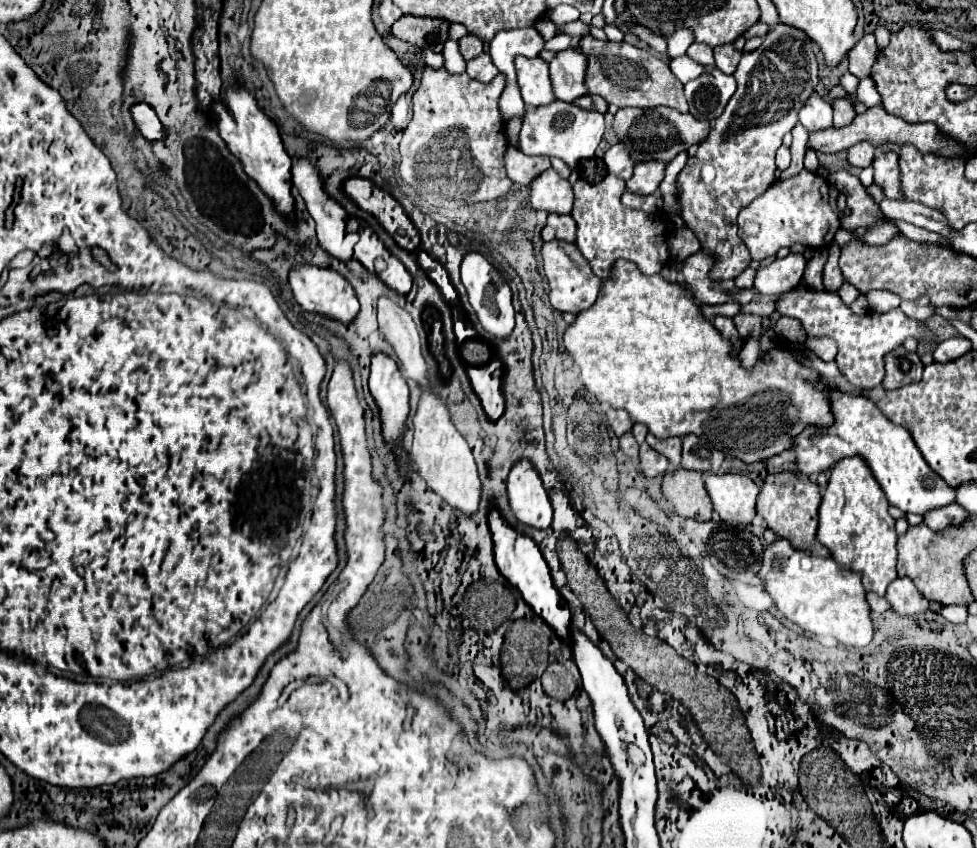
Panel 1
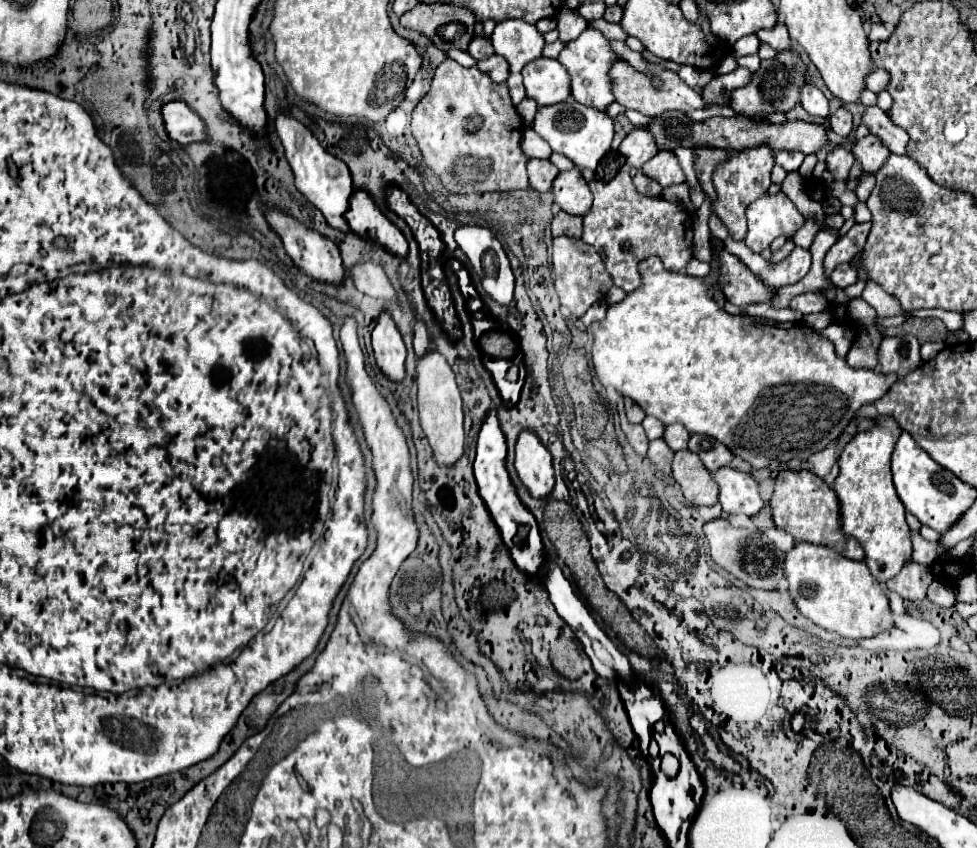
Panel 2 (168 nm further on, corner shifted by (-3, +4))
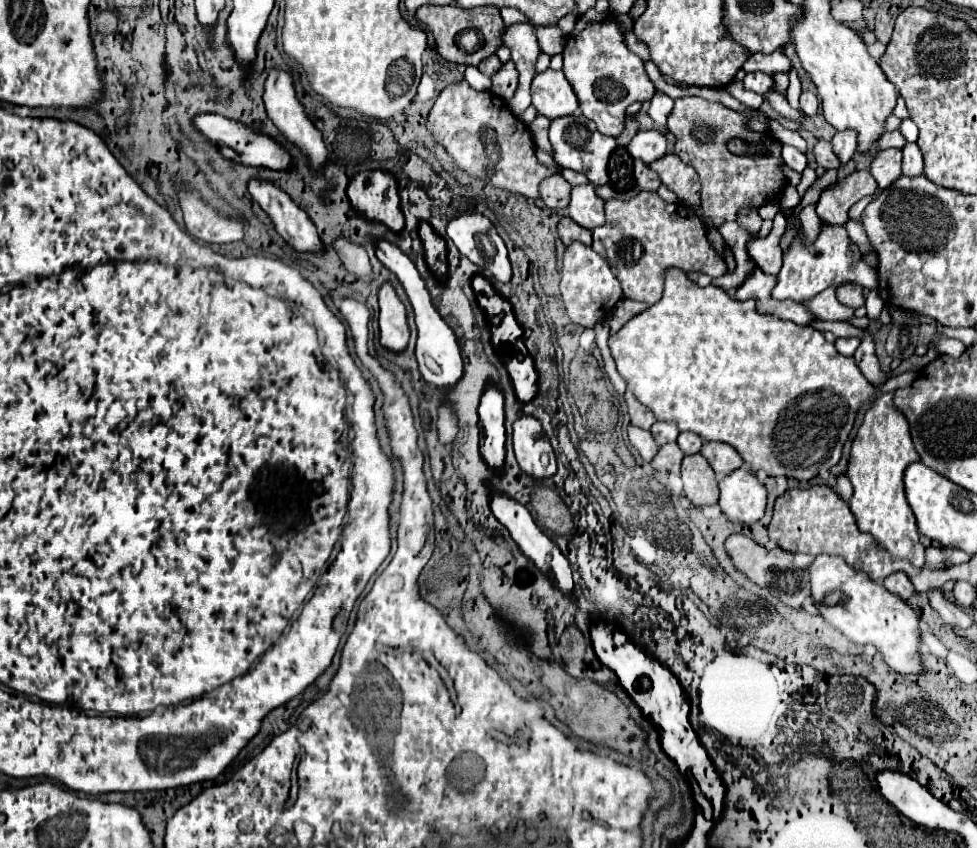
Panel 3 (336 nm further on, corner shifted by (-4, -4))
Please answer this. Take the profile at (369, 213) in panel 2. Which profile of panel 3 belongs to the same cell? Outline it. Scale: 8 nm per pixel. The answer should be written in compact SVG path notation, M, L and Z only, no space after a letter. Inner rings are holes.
M369 170L369 174L357 174L357 178L349 180L347 196L351 204L365 214L369 220L379 220L393 232L401 232L403 228L403 212L401 212L401 198L397 194L397 178L393 174L385 174L383 170Z

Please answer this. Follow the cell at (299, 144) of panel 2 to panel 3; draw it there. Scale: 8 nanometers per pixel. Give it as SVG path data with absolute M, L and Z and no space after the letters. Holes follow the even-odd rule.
M273 68L265 80L265 94L263 94L263 102L265 102L265 108L267 108L267 114L269 118L275 122L275 126L283 132L283 136L293 142L295 146L299 146L305 156L311 160L311 164L315 168L323 166L323 162L327 160L329 152L321 140L321 132L315 128L315 124L309 120L309 116L305 114L305 106L299 102L297 98L297 92L295 92L295 86L293 86L293 74L287 72L287 70L279 70L279 68Z

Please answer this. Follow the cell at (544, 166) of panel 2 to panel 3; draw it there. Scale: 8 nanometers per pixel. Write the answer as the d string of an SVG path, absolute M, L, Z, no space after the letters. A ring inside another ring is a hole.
M561 174L545 178L539 190L541 190L541 200L545 202L547 208L565 208L569 204L571 184Z

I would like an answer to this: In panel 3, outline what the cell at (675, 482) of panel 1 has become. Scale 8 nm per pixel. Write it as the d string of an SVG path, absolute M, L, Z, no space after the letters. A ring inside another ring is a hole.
M701 454L683 458L681 476L683 476L683 486L685 486L685 496L695 506L717 504L717 500L719 500L717 478L715 478L713 468Z

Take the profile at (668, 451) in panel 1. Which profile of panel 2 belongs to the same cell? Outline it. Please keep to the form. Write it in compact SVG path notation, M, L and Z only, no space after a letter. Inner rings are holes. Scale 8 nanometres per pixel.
M670 424L670 426L664 428L664 442L674 452L684 450L688 446L688 438L690 438L690 434L688 434L688 430L682 424Z

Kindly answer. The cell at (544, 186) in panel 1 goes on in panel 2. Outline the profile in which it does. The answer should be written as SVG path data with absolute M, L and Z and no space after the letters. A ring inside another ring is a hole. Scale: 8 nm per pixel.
M576 166L556 176L552 182L552 196L554 202L568 214L584 216L592 206L592 192L588 190L586 180Z

